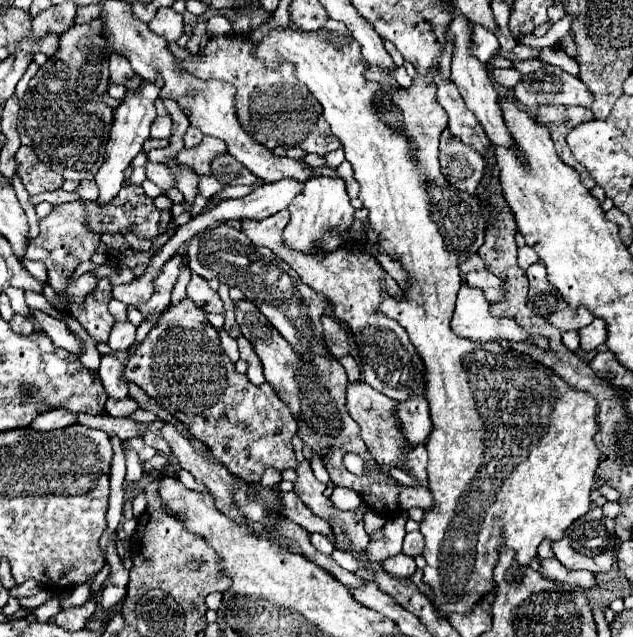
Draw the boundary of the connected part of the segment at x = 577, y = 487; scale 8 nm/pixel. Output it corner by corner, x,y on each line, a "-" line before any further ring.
327,20
325,28
317,32
303,32
291,26
273,28
253,50
253,56
269,70
275,70
283,62
295,66
295,76
323,106
323,116
331,132
345,148
345,158
353,166
353,178
361,186
359,200
369,210
369,226
379,236
379,252
399,260
403,268
407,268
407,288
401,288
401,296
387,296
387,292
383,292
379,308
407,330
411,344
427,368
425,398
429,402
433,430
425,448
429,452
427,486
433,496
433,508
425,510
419,530
425,536
423,556
427,560
423,582
433,590
433,604
443,616
451,612
467,614
483,596
495,590
493,568
497,566
501,548
515,550
513,568
505,578
513,582
537,556
537,546
543,540
561,540
565,530
589,512
589,492
595,484
599,464
599,448
593,442
597,432
597,402
589,398
587,392
583,394
571,388
547,366
531,360
531,356
503,348
497,342
461,338
449,326
455,296
463,282
459,264
479,250
485,236
479,200
451,186
441,174
437,158
439,136
447,126
447,114
435,100
433,76
437,74
441,80
449,80
453,48
453,38
449,36
435,66
427,74
417,74
409,88
367,80
363,76
367,62
363,60
359,42
345,24
335,20

